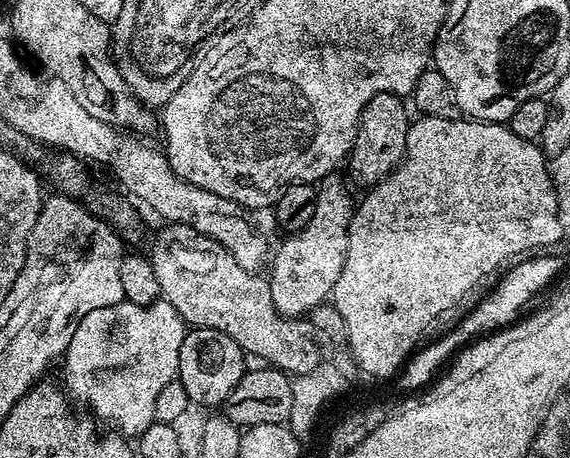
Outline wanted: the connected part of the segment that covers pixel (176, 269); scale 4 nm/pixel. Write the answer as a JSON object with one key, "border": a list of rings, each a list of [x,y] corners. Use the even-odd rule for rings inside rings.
{"border":[[[175,224],[169,230],[169,234],[162,232],[155,238],[154,245],[148,251],[148,259],[152,270],[156,270],[156,282],[160,282],[161,297],[176,307],[187,325],[218,330],[232,338],[242,348],[243,353],[257,353],[271,367],[279,368],[292,376],[304,375],[321,363],[322,357],[317,344],[320,332],[308,318],[282,316],[276,310],[271,286],[263,275],[252,273],[246,267],[240,266],[239,260],[222,243],[192,230],[191,227]]]}

